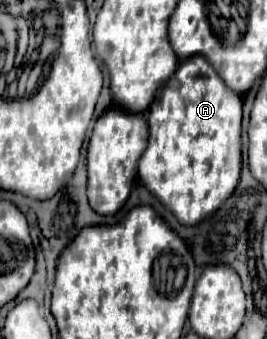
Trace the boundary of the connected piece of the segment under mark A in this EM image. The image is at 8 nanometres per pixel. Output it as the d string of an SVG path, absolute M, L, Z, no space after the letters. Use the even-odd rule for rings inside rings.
M199 55L179 63L161 95L147 111L149 145L139 159L139 179L177 217L181 225L197 225L217 211L235 191L241 173L241 97L225 87L215 69Z

